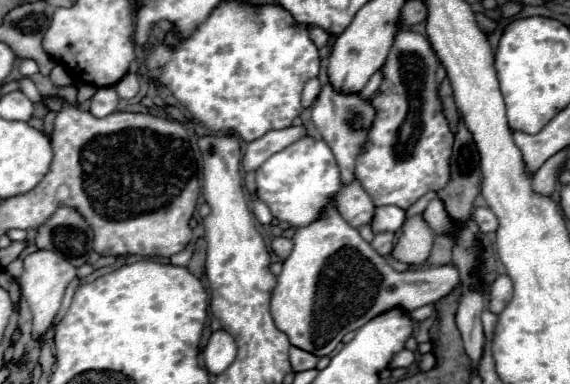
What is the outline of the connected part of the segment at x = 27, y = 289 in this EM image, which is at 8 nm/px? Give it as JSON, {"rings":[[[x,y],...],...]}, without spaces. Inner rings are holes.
{"rings":[[[36,250],[24,258],[24,272],[18,280],[20,280],[22,294],[34,314],[34,332],[32,332],[34,338],[42,336],[48,324],[54,320],[56,312],[60,310],[64,290],[72,278],[76,278],[76,266],[72,266],[70,262],[66,262],[66,258],[62,258],[60,254],[54,254],[52,250]]]}

